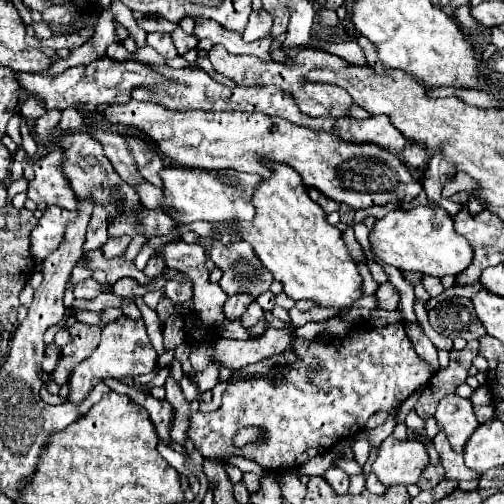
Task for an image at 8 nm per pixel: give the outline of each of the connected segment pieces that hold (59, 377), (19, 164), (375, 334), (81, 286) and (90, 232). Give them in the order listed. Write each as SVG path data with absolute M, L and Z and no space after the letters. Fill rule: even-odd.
M83 322L73 324L69 328L71 342L61 348L61 354L63 354L61 366L55 368L55 372L51 374L51 380L55 380L59 386L67 384L75 364L85 360L87 356L91 356L95 352L95 348L99 346L99 336L101 336L103 328L105 328L105 324L101 324L101 326L89 326Z
M23 148L17 150L15 158L13 158L13 168L11 168L11 176L9 176L9 182L15 182L15 180L21 180L23 178Z
M393 324L385 328L381 326L373 330L367 330L365 326L357 326L345 338L335 338L327 346L321 340L315 340L311 344L297 340L293 344L293 352L299 356L299 360L281 364L283 378L277 370L273 370L271 374L261 378L233 382L223 392L223 402L217 410L196 411L191 415L187 436L195 444L197 452L201 452L205 458L217 458L217 460L227 460L233 454L245 456L249 460L255 460L259 466L277 472L299 468L309 458L327 452L335 442L355 436L359 430L365 428L365 422L369 420L371 414L379 410L393 414L397 404L405 402L415 392L415 388L425 386L433 376L433 368L413 350L413 344L405 334L403 324ZM271 378L275 378L277 382L275 388L269 384ZM251 426L263 428L265 440L247 444L245 448L235 448L233 434L237 434L241 428L251 428Z
M87 278L83 282L79 282L73 290L75 298L91 298L91 296L99 296L103 290L101 290L101 284L93 278Z
M95 206L93 210L93 216L89 220L89 226L87 226L87 240L83 244L83 252L93 252L93 250L99 250L103 248L103 244L107 242L109 234L107 234L107 216L103 212L101 206Z

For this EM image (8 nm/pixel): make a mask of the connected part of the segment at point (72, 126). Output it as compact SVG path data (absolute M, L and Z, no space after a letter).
M65 110L59 120L59 130L61 132L75 132L83 124L83 116L77 110Z

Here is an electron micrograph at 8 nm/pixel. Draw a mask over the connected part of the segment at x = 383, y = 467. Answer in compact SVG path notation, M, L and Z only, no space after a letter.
M389 436L379 446L377 460L373 462L373 472L385 486L395 484L409 486L421 478L427 464L429 454L425 444L411 440L397 440Z

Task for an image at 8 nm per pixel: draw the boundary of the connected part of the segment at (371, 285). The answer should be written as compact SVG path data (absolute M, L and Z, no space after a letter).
M360 262L357 264L359 273L363 278L362 288L365 295L373 294L377 291L379 284L373 279L367 265Z

